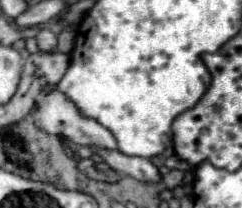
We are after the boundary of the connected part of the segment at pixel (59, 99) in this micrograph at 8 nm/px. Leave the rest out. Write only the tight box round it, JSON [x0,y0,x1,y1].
[33,89,117,149]

